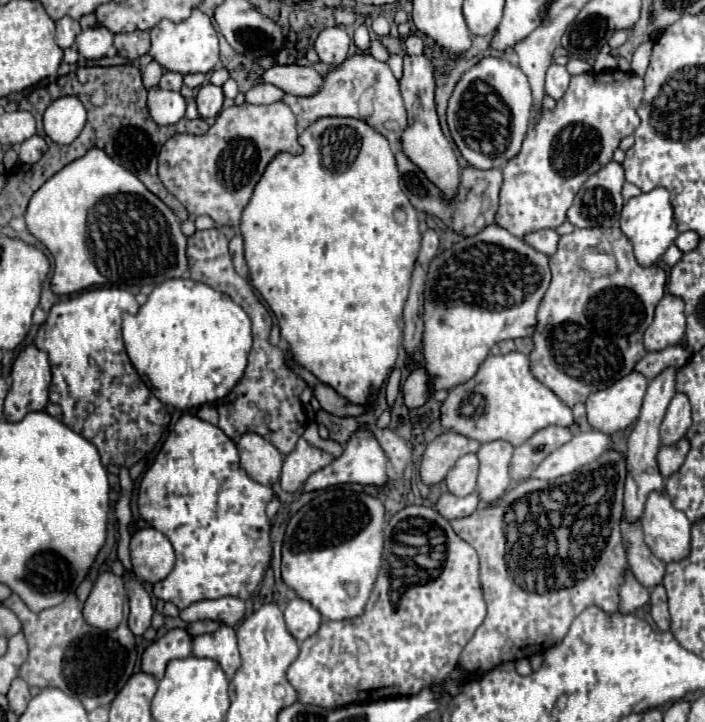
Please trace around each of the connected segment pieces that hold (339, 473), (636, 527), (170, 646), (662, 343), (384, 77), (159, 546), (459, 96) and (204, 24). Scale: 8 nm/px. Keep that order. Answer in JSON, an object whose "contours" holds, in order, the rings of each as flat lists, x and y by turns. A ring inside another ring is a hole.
{"contours":[[[363,428,363,430,357,430,347,446,345,446,345,452,333,460,327,468,321,468,319,472,311,474,303,486,305,492,311,492,311,490,321,490,321,488,327,488,327,486,335,486,335,484,347,484,347,482,357,482,357,484,375,484,375,486,383,486,387,482,387,474,385,474,385,462,387,462,387,456,383,452,383,448,379,446,377,438,373,436,373,432,369,428]],[[623,520,621,532,623,532,623,542,627,546,627,562,631,564,635,578,645,588,655,588,657,584,661,584,665,578,665,564,659,558,655,558,647,548,647,544,643,542,641,524,639,522,627,524]],[[175,628,147,646,143,652,141,670,155,676,155,680,161,680,171,660,187,656,191,656,191,636,187,636,187,630,183,628]],[[663,296,657,304,655,320,645,332,645,350,659,352,667,346,675,346,683,340,686,331,684,302,677,296]],[[355,54,355,56,347,58,341,66,335,68,335,72,325,76,323,88,311,98,297,98,291,94,285,94,285,104,297,116,297,128,301,132,305,128,309,128,313,122,317,122,319,118,349,116,349,118,359,120,359,118,363,118,363,112,367,112,367,110,371,110,371,114,365,118,365,122,373,130,383,134,391,144,399,144,401,134,407,128,407,112,405,112,403,98,399,94,399,82,391,74,389,66,383,62,377,62,371,54],[363,102,367,102,365,108,363,108]],[[143,528,131,536,131,564,139,580,155,584,175,566,175,552,165,534,155,528]],[[483,58,471,70,467,70,457,82,447,108,447,124,457,148,473,168,479,170,503,168,521,148,531,118,531,106,533,106,531,88,521,68,505,62,505,58]],[[193,8,191,16,183,22,161,20,151,30,151,50,149,54,157,60,165,70,189,74,189,72,211,72,219,62,219,38,213,28,213,22,199,8]]]}

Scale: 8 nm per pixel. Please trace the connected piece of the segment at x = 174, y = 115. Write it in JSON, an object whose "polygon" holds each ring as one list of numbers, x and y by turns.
{"polygon":[[159,86,149,90,147,108,159,126,177,124,185,116,185,104,187,104,187,100,181,92,163,90]]}

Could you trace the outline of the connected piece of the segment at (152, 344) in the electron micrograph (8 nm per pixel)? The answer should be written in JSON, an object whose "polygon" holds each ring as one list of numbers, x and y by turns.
{"polygon":[[173,278,155,286,135,316,123,318,123,342,131,364,163,404,179,410,195,410,203,404,223,400,241,380,251,352,251,320,227,294,189,278]]}

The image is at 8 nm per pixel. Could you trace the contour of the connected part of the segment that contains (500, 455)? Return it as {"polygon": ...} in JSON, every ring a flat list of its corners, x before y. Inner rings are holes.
{"polygon":[[493,440,481,444,477,458,479,458,479,478,477,478,477,492,485,504,495,504,509,488,509,462,513,456,513,446,503,440]]}

